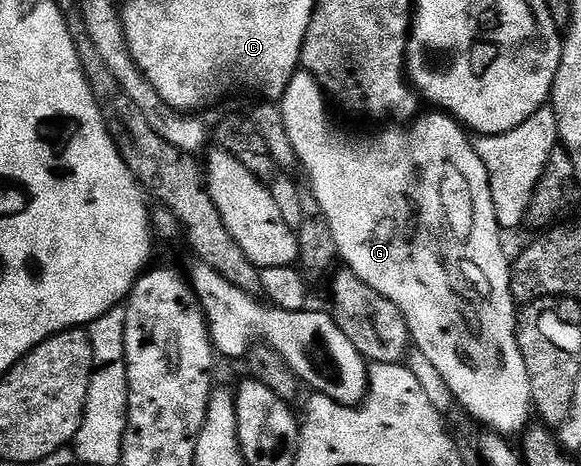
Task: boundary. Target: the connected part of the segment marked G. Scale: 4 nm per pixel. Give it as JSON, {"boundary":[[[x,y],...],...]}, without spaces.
{"boundary":[[[304,72],[294,74],[291,84],[287,84],[285,95],[279,100],[279,105],[287,128],[287,136],[291,136],[291,148],[295,148],[300,169],[305,169],[305,174],[309,177],[309,186],[313,189],[310,190],[311,197],[319,200],[319,208],[323,208],[327,224],[331,224],[331,236],[335,236],[340,261],[352,270],[355,276],[359,276],[363,284],[375,288],[379,296],[387,296],[387,300],[391,300],[391,304],[399,308],[409,329],[412,345],[421,349],[427,359],[435,364],[436,371],[447,382],[460,409],[465,409],[475,421],[482,422],[486,431],[502,436],[517,433],[520,435],[530,425],[529,413],[531,415],[534,413],[535,403],[531,392],[531,380],[527,376],[527,364],[523,360],[523,352],[517,339],[519,310],[509,287],[511,258],[510,255],[505,255],[505,246],[501,243],[503,231],[495,216],[487,168],[483,160],[479,160],[470,135],[456,118],[451,118],[444,112],[429,112],[433,114],[427,115],[426,118],[418,117],[408,124],[394,125],[394,130],[381,130],[378,134],[348,134],[329,119],[330,103],[327,101],[325,91],[321,89],[313,75]]]}

